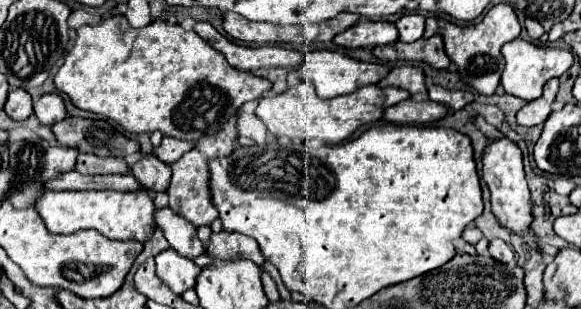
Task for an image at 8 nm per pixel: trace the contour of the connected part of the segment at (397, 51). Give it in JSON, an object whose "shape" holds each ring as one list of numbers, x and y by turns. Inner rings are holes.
{"shape":[[434,35,430,39,420,39,420,41,416,41,416,45,404,45,402,41,398,41,396,45,376,47,376,49,372,49,372,53,380,61,422,61,434,69,452,67,452,61,444,53,440,35]]}

